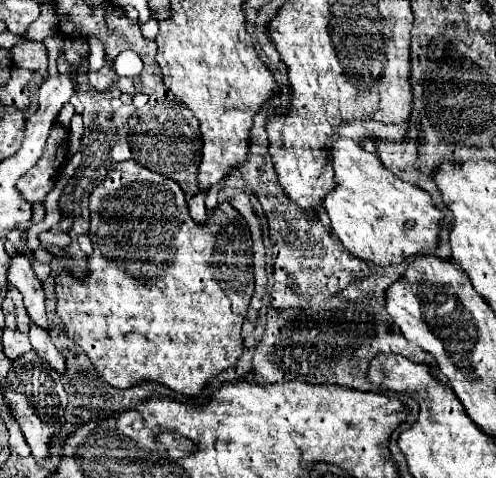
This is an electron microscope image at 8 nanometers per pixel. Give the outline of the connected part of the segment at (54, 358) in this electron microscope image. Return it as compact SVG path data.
M32 325L32 329L30 329L30 343L32 343L32 349L38 353L38 357L42 361L46 361L60 375L64 375L66 363L64 363L64 357L60 355L60 351L54 347L54 343L50 339L50 333L40 333L40 329L36 329L36 325Z

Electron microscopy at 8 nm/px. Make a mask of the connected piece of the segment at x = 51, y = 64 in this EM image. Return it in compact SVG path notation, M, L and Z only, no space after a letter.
M50 36L43 43L48 49L48 74L50 76L58 76L57 58L64 49L64 40L61 37Z

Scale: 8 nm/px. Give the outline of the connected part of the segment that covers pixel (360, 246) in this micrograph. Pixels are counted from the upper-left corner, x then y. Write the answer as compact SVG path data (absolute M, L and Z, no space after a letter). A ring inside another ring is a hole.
M352 139L334 142L330 153L338 185L324 199L324 209L330 217L334 235L354 257L376 265L392 265L438 247L444 215L424 189L400 181L376 155L364 151Z

